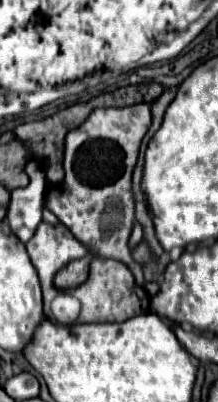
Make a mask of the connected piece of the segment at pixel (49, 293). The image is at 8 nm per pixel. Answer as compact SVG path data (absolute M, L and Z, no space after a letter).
M41 222L33 238L27 242L27 252L41 280L45 316L47 314L51 316L49 304L55 298L55 284L53 284L55 272L59 272L71 260L83 258L87 254L87 248L77 238L73 238L69 228L63 226L61 222L55 226Z

